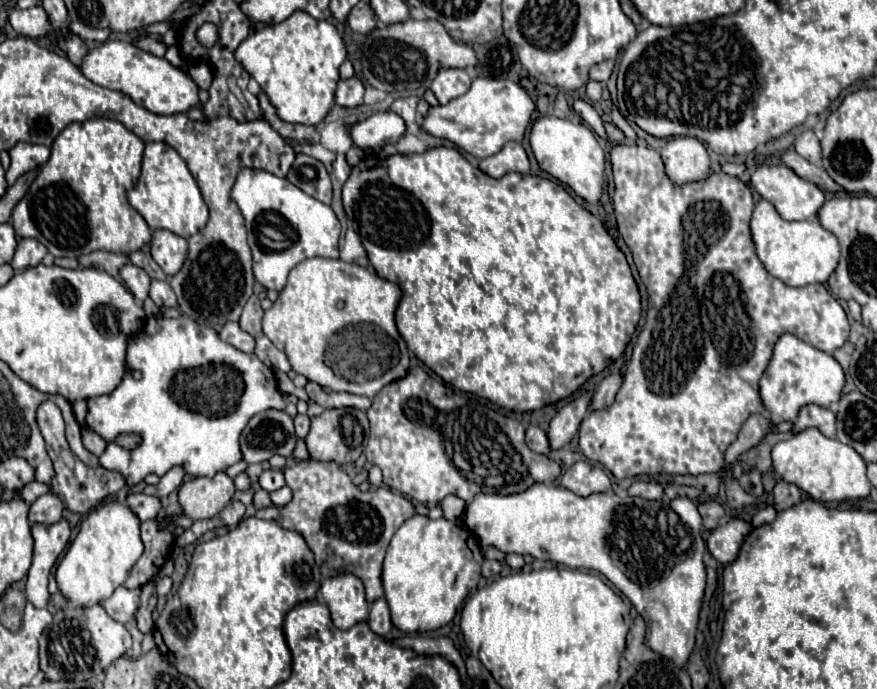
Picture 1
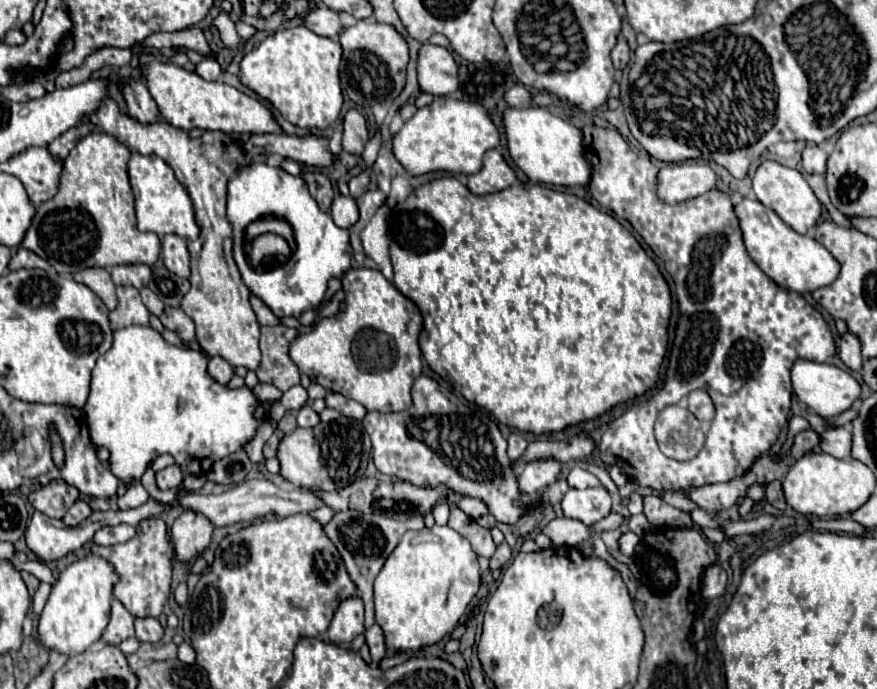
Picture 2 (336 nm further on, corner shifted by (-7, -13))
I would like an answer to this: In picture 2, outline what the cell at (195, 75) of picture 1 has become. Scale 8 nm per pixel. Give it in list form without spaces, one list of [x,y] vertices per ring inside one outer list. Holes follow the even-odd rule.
[[[203,59],[197,63],[195,73],[201,75],[205,81],[217,81],[221,77],[221,67],[215,59]]]

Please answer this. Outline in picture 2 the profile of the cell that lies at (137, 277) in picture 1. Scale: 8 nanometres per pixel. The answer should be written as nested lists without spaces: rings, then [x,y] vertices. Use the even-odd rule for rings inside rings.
[[[143,287],[143,289],[141,289],[141,299],[143,299],[145,307],[147,307],[153,315],[161,315],[161,313],[163,313],[163,303],[159,301],[159,297],[157,297],[149,287]]]

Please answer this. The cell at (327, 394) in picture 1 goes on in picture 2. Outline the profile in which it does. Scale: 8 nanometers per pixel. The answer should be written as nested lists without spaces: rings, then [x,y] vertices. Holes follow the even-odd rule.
[[[327,393],[325,403],[327,403],[327,407],[343,413],[345,417],[355,417],[355,419],[361,421],[367,415],[367,409],[361,403],[357,403],[353,399],[347,399],[347,397],[339,395],[339,393]]]

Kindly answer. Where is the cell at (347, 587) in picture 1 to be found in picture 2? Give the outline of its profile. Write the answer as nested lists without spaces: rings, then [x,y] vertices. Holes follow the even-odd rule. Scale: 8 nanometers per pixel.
[[[353,595],[343,599],[335,611],[335,617],[327,629],[327,635],[333,643],[349,645],[359,633],[363,633],[363,601]]]

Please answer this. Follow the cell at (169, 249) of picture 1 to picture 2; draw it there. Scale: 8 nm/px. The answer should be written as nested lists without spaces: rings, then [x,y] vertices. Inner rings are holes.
[[[167,235],[163,237],[163,261],[165,267],[179,275],[179,277],[189,277],[191,267],[189,267],[189,251],[187,251],[187,241],[179,235]]]

